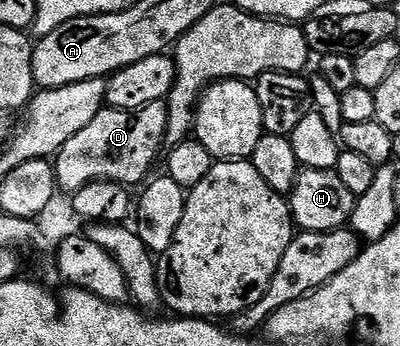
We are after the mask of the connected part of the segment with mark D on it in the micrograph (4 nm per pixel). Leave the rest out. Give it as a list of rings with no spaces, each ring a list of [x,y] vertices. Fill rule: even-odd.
[[[165,100],[151,102],[137,112],[124,112],[108,106],[102,108],[95,118],[91,118],[88,126],[83,126],[71,142],[57,151],[55,171],[58,189],[72,194],[96,180],[110,180],[122,186],[140,185],[150,175],[149,167],[156,162],[157,155],[158,160],[162,155],[166,130]]]

